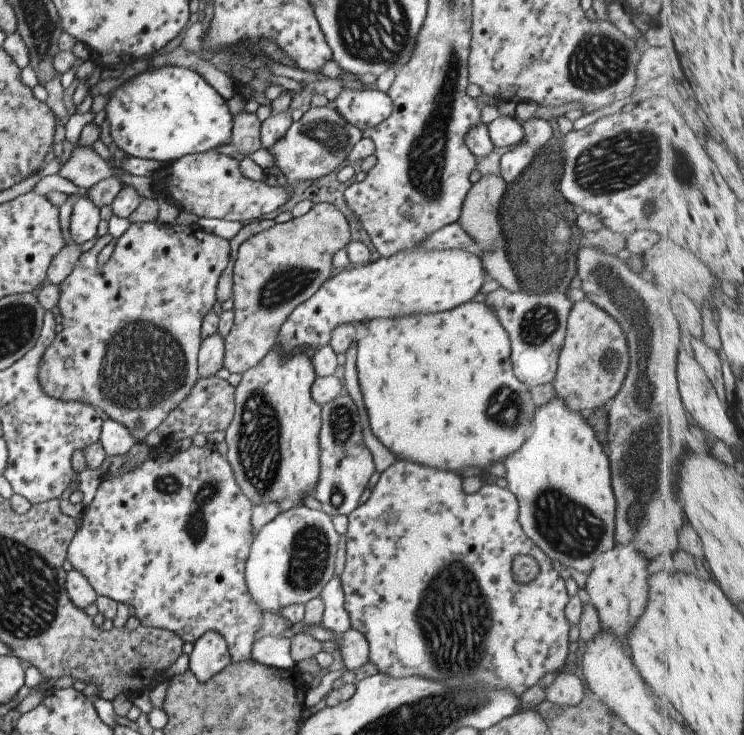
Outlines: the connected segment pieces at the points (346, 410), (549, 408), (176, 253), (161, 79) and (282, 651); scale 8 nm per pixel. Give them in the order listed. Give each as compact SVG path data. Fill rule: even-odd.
M338 395L321 407L322 426L319 434L320 464L319 479L312 496L319 500L322 511L331 516L348 516L360 506L362 493L370 476L374 474L375 462L370 449L364 444L360 414L350 395Z
M556 397L548 404L537 408L531 422L530 436L524 441L524 444L512 455L510 455L504 462L506 466L506 480L508 481L508 488L510 492L514 493L519 504L519 521L521 527L524 529L526 536L529 536L538 548L549 556L552 560L558 560L564 567L571 571L578 570L578 572L590 572L593 569L593 564L599 559L601 554L608 552L615 544L615 512L617 502L611 483L611 472L609 467L609 458L602 451L603 447L600 445L594 432L587 423L587 416L575 413L567 408L565 401L561 397Z
M155 222L132 223L119 238L109 233L96 239L96 243L88 252L81 254L74 270L59 286L59 301L62 320L62 332L55 336L54 342L46 349L39 364L39 381L43 391L55 399L80 401L84 404L100 406L109 418L123 424L131 432L136 441L144 441L155 428L176 408L192 390L199 379L198 355L201 347L201 328L205 316L213 310L217 303L217 284L224 268L230 260L230 243L214 233L203 231L200 226L180 226L177 224L157 224ZM108 244L112 244L112 254L103 266L98 266L98 254Z
M142 65L140 74L112 92L106 106L113 141L130 156L146 160L175 161L190 153L216 151L231 142L233 117L227 100L203 79L202 75L186 67L163 67L147 72L148 65Z
M279 636L254 639L251 660L282 670L293 670L296 663L291 659L290 641Z

